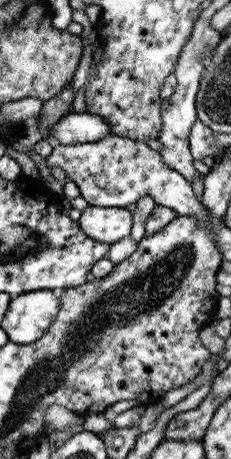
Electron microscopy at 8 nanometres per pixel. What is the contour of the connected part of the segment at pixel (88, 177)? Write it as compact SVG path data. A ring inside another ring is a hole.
M113 133L99 142L57 145L46 158L47 167L61 168L68 180L79 186L81 197L89 206L127 207L143 196L151 196L156 205L167 206L180 216L194 217L207 225L212 213L201 200L197 200L191 184L175 170L168 168L159 152L141 141L123 138Z

